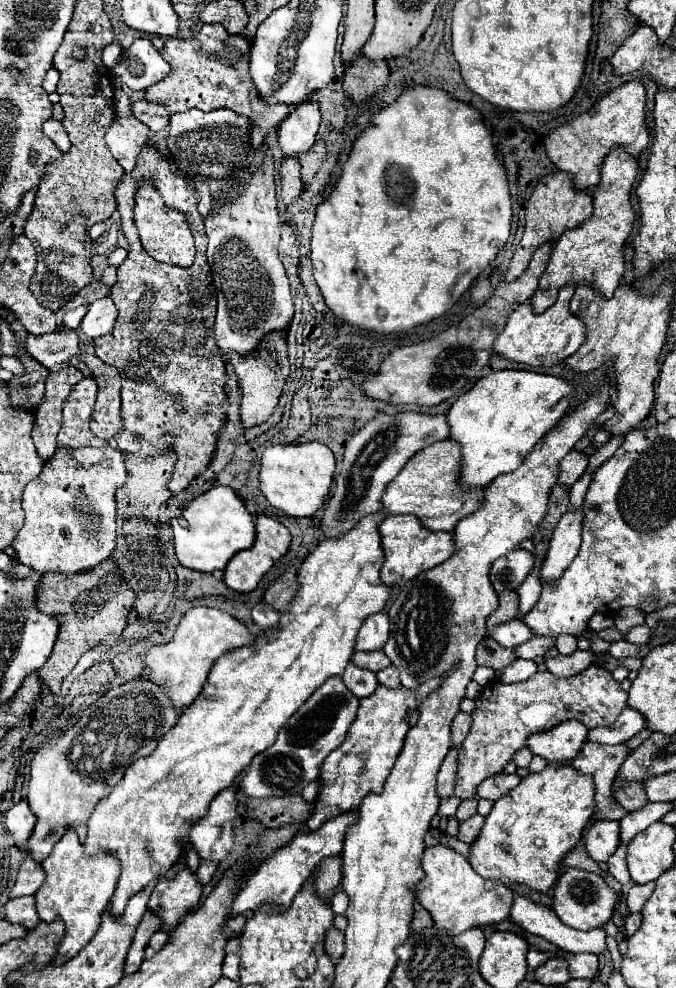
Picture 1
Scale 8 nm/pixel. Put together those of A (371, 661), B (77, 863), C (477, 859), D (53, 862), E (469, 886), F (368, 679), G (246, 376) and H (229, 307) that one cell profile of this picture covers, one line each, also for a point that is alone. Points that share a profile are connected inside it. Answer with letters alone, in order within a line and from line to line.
A
B D
C
E
F
G
H

